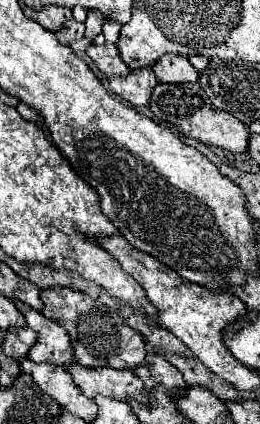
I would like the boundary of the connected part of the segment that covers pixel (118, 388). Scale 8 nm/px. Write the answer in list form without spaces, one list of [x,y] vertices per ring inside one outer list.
[[[80,363],[68,365],[66,369],[72,375],[74,383],[80,387],[80,391],[90,399],[94,399],[100,393],[122,401],[128,401],[132,397],[138,399],[140,403],[146,403],[146,397],[142,393],[144,385],[140,377],[134,375],[134,371],[130,369],[122,369],[122,371],[110,367],[94,369],[94,367],[84,367]]]

